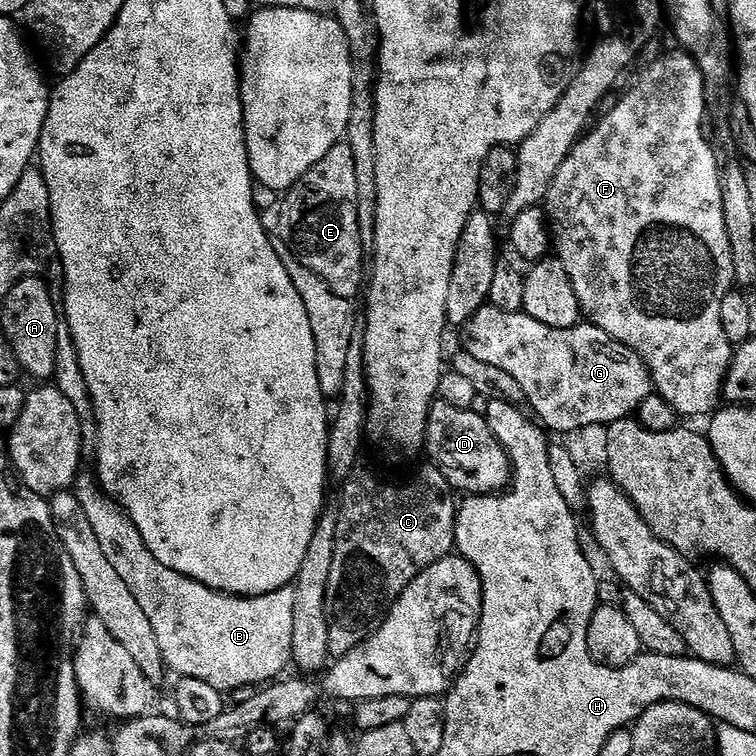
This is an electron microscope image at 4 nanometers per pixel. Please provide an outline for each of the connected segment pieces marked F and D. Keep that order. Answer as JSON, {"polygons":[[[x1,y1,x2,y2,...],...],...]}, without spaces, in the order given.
{"polygons":[[[675,50,667,56,661,55,659,58,651,61,648,73,633,86,629,92,625,91,622,95,621,102,614,110,610,110,610,114,606,117,599,118,595,121,596,125,589,127,587,131,581,135,576,144,570,150,570,154,566,158,566,162,562,162,562,166,558,170,558,174,554,178,554,182,548,191,548,199,546,201,546,211,548,213,548,222,552,233,552,242,554,245,555,259,562,262,562,266,566,270,566,274,570,274,570,286,574,286,574,294,578,294,578,302,580,303,581,313,586,317,587,323,598,326,602,330,606,330,606,334,610,334,610,338,614,338,618,342,622,342,630,350,634,350,641,358,644,365,648,367,648,372,652,376,652,387,655,395,666,398,666,402,670,402,670,406,674,406,677,417,684,416,705,416,711,417,717,411,718,405,721,403,722,393,724,390,724,379,728,373,728,367,732,361,732,353,734,345,726,338,726,330,722,330,722,298,726,298,728,292,733,291,736,275,734,274,734,258,730,250,730,234,726,234,726,214,722,214,722,182,718,178,718,162,714,162,714,150,708,145,708,137,706,135,706,113,704,110,704,87,702,86,702,74,698,70,698,66,694,62,692,56,683,50]],[[437,399,428,415,428,439,426,452,433,456,435,467,457,493,468,496,500,494,514,479,514,465,503,446,492,435,487,419,479,411,455,408]]]}

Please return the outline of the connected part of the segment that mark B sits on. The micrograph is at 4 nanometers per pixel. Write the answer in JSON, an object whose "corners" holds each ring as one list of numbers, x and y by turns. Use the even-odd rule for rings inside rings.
{"corners":[[81,474,77,476,74,491,78,502,82,502,82,510,86,510,86,518,90,518,90,526,98,537,98,543,102,545,106,559,114,565,114,570,121,576,122,582,126,582,126,586,130,586,130,594,134,594,134,598,138,598,138,606,142,606,146,618,150,618,150,626,154,626,154,638,158,638,158,650,162,650,162,658,165,665,171,671,173,668,176,671,175,675,177,677,198,678,198,682,207,682,210,686,214,686,214,690,218,690,221,694,235,694,240,688,256,688,257,686,267,685,269,682,275,681,283,673,280,671,284,667,289,667,292,658,290,634,294,630,294,587,280,588,276,592,267,592,261,596,226,596,223,592,216,592,212,588,202,586,198,582,194,582,190,578,170,570,166,566,162,566,162,562,158,562,158,558,154,558,154,554,150,554,146,542,142,542,142,534,138,534,138,526,134,526,134,522,125,514,123,508,106,495,95,475,89,474,87,476,87,474]]}

